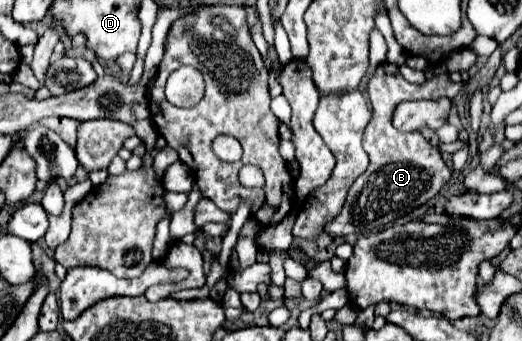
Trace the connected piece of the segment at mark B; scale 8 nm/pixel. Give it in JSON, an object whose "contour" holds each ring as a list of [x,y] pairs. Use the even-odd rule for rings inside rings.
{"contour":[[[381,64],[369,80],[369,98],[373,104],[373,118],[363,134],[363,148],[369,154],[369,168],[355,180],[349,190],[347,202],[341,214],[325,226],[325,232],[333,238],[349,236],[349,234],[367,234],[377,232],[393,224],[397,218],[409,214],[411,210],[429,202],[451,178],[451,170],[441,158],[439,148],[431,146],[423,136],[415,136],[413,132],[399,132],[393,128],[391,118],[393,110],[399,102],[417,100],[437,100],[437,98],[455,98],[463,84],[455,84],[443,76],[435,76],[423,84],[407,82],[395,64]],[[355,196],[355,198],[353,198]]]}

